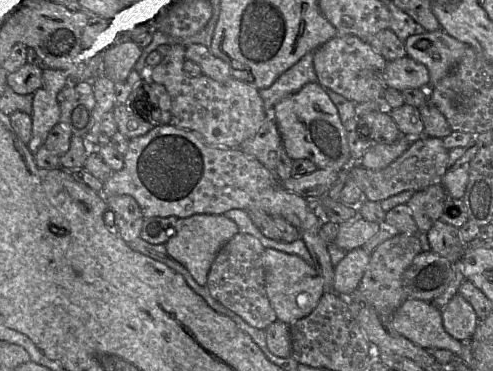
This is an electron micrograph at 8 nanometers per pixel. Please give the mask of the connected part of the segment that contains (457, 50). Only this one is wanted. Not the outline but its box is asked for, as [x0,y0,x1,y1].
[404,28,468,85]

